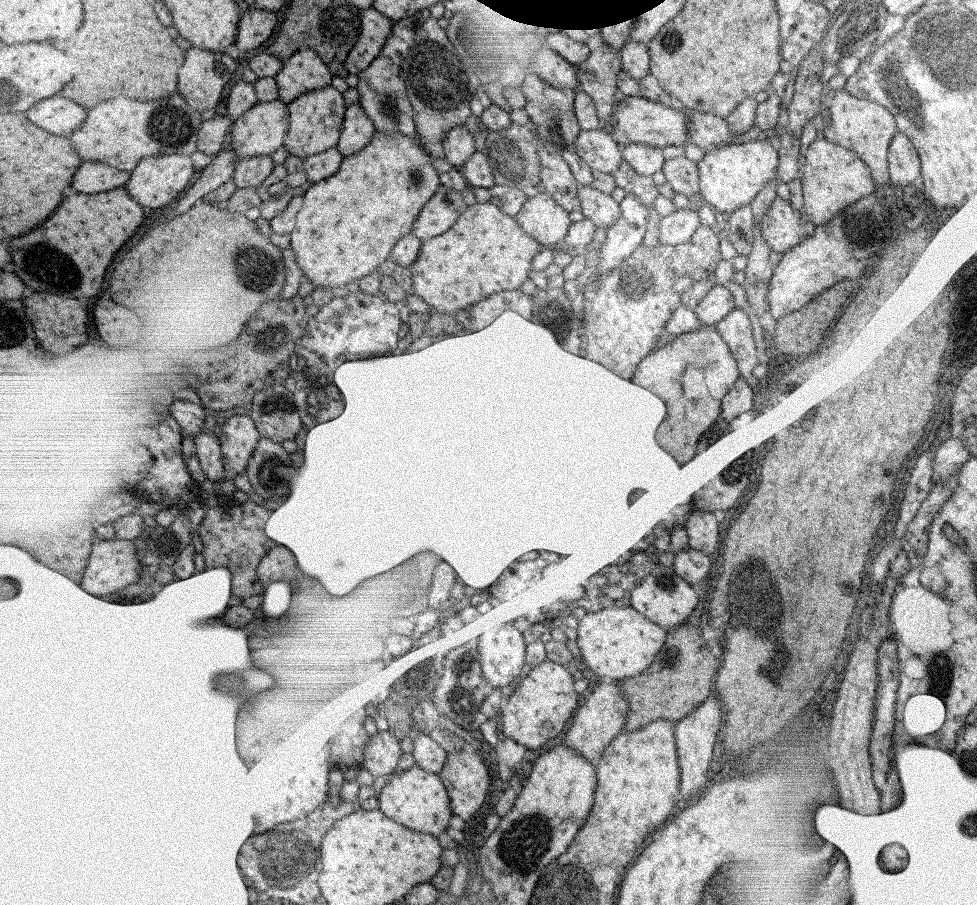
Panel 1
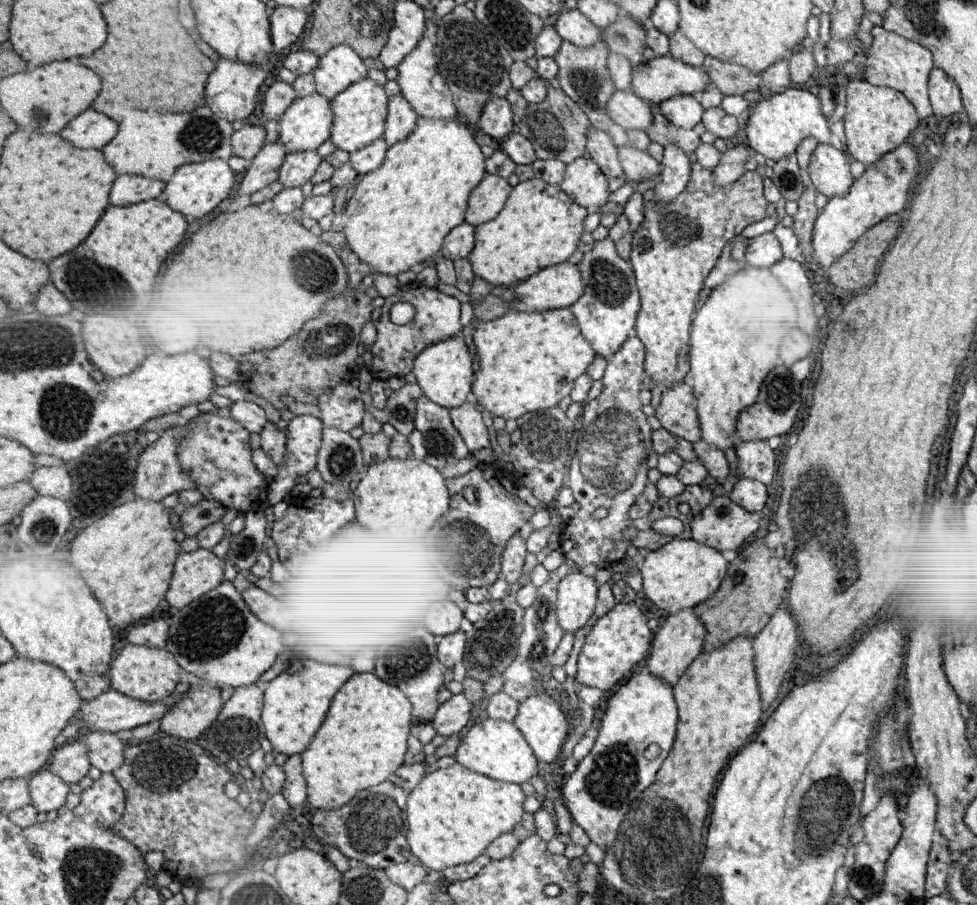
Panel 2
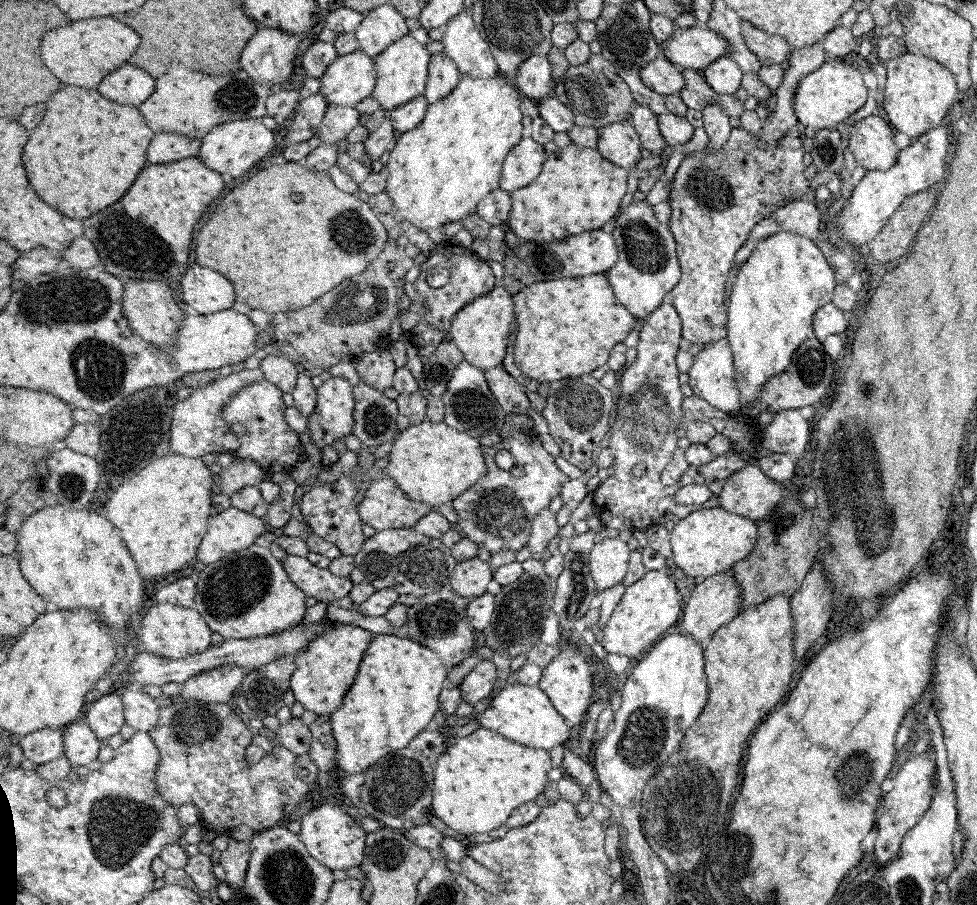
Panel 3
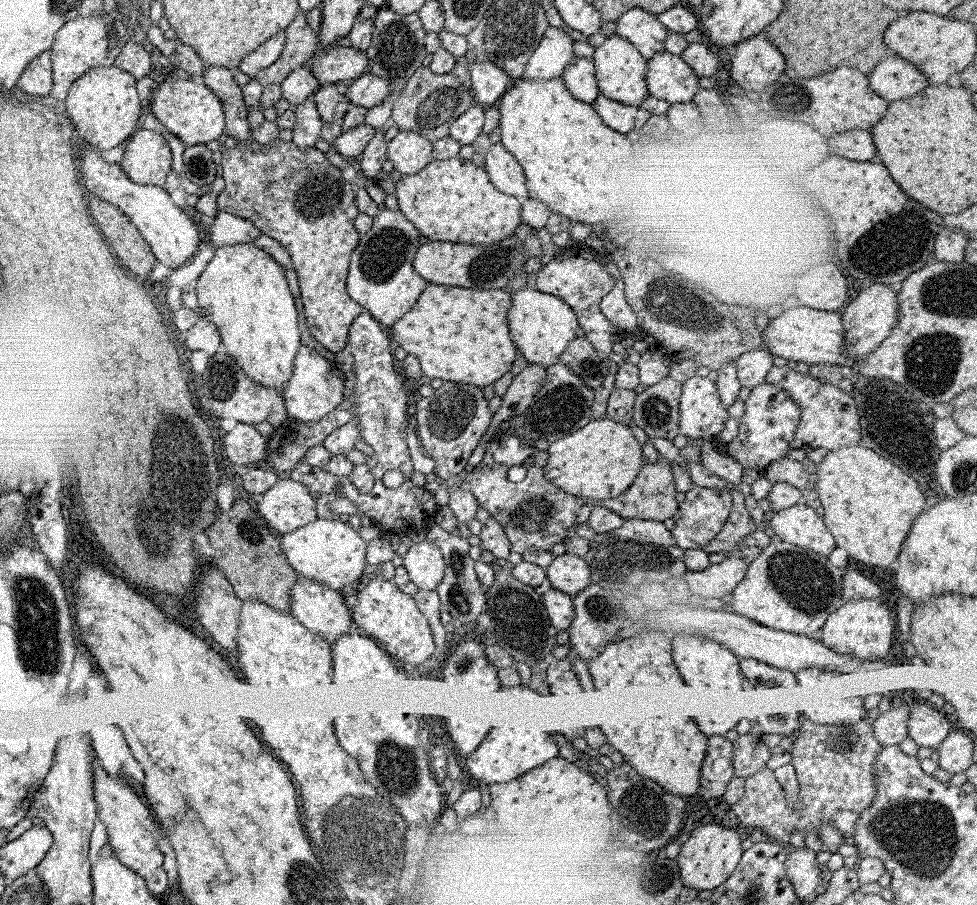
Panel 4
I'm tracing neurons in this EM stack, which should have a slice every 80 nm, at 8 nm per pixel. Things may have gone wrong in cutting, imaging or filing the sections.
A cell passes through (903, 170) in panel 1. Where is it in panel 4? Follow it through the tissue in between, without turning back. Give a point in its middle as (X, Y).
(38, 80)

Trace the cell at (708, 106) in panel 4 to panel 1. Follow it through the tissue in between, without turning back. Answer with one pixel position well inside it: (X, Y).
(222, 165)

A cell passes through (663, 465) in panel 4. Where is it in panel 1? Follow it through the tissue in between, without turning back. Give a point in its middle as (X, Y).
(280, 572)

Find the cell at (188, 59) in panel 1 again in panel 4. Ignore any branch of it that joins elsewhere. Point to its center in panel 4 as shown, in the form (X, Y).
(756, 64)

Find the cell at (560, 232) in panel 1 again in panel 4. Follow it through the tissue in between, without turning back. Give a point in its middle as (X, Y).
(409, 152)

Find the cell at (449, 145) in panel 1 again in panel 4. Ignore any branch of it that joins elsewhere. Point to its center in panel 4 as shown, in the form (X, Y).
(490, 82)

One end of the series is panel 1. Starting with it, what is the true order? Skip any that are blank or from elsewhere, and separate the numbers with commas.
1, 2, 3, 4

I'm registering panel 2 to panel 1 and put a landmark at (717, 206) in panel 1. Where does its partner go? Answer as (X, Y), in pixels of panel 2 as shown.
(758, 155)

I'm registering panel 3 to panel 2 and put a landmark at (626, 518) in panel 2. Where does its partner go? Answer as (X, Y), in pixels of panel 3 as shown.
(657, 486)

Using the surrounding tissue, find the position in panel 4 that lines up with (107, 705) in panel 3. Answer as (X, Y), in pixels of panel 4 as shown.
(933, 719)

